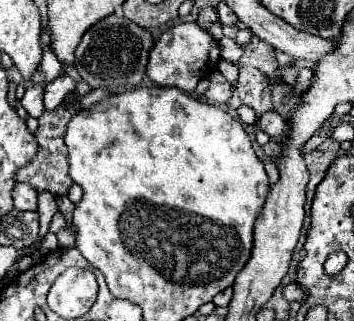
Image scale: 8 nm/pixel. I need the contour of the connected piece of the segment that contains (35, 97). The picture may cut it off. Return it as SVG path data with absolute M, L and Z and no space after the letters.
M34 84L34 86L26 88L26 92L24 92L22 106L24 106L24 110L26 110L30 116L34 116L34 118L38 118L38 116L44 112L42 94L44 94L44 86L42 86L42 84Z

